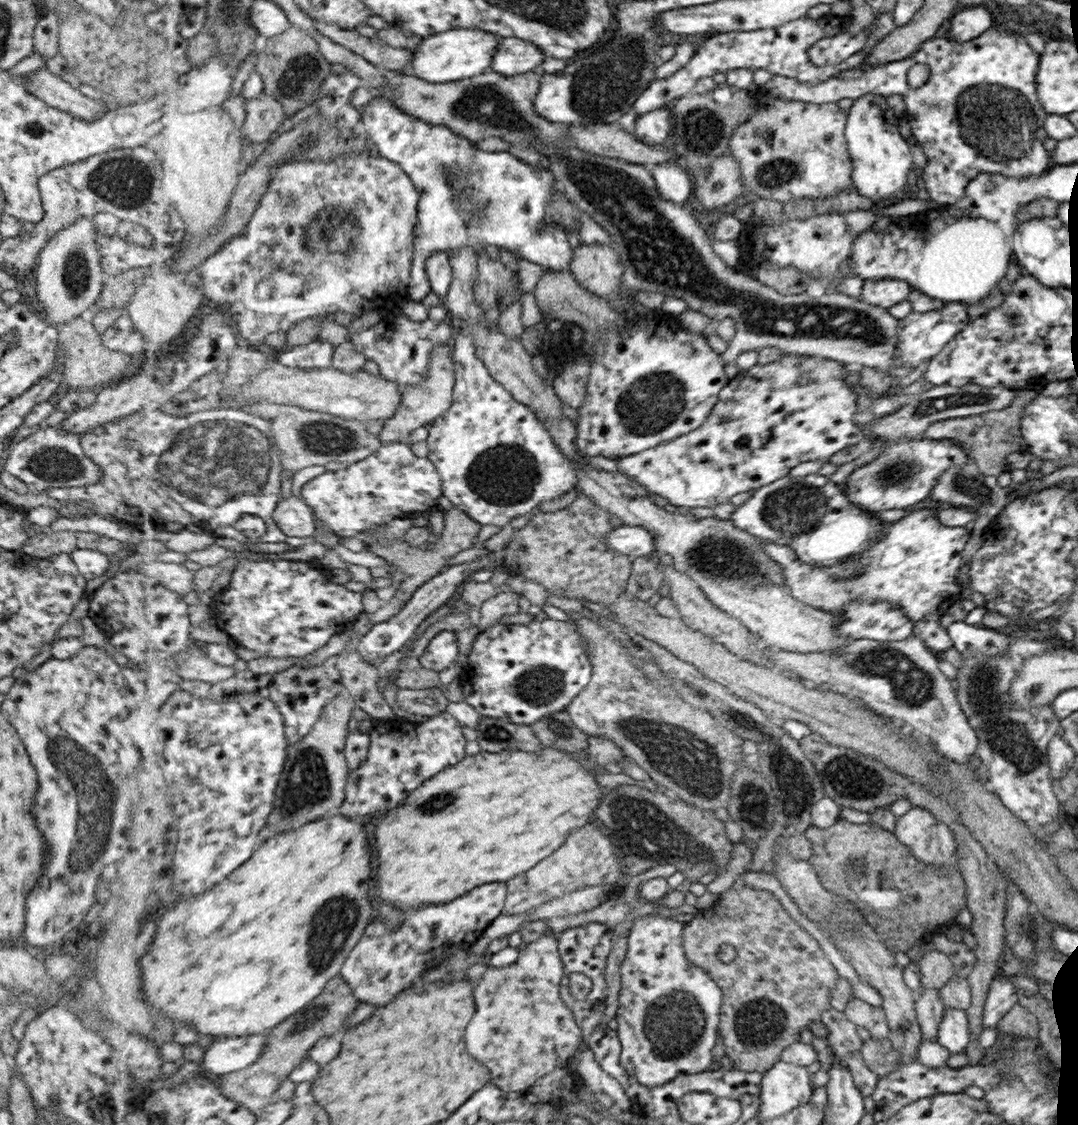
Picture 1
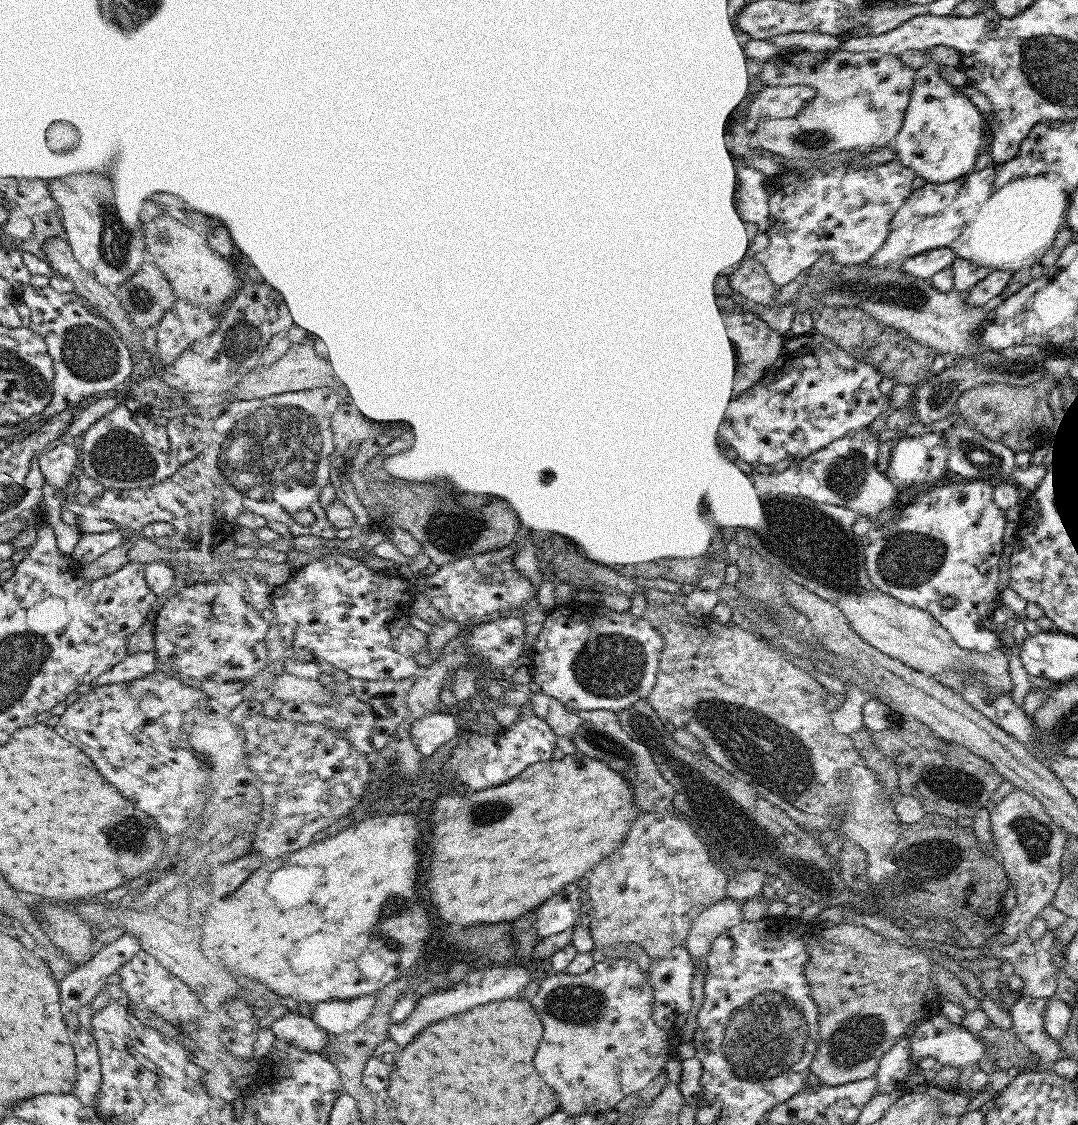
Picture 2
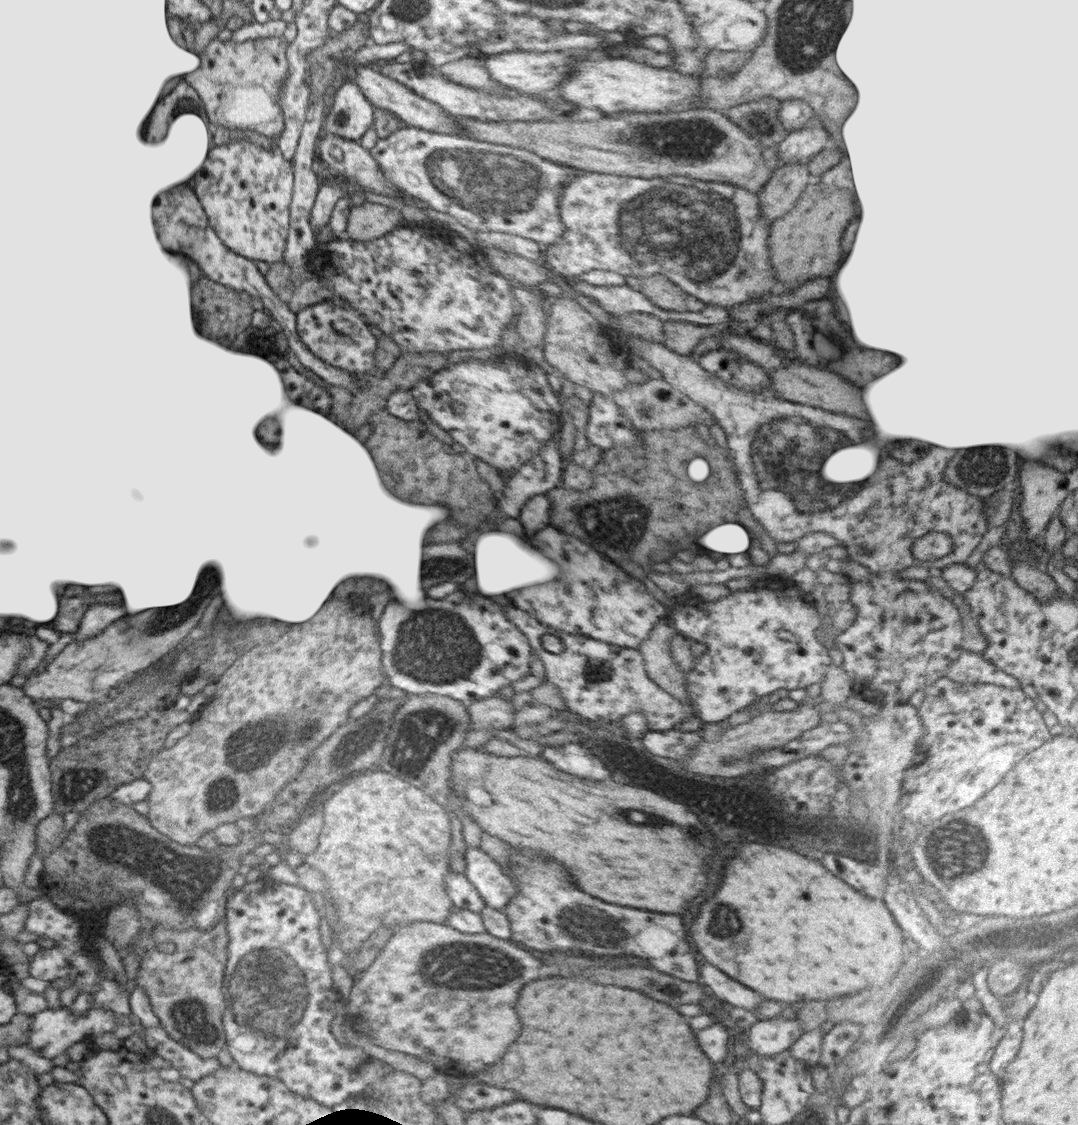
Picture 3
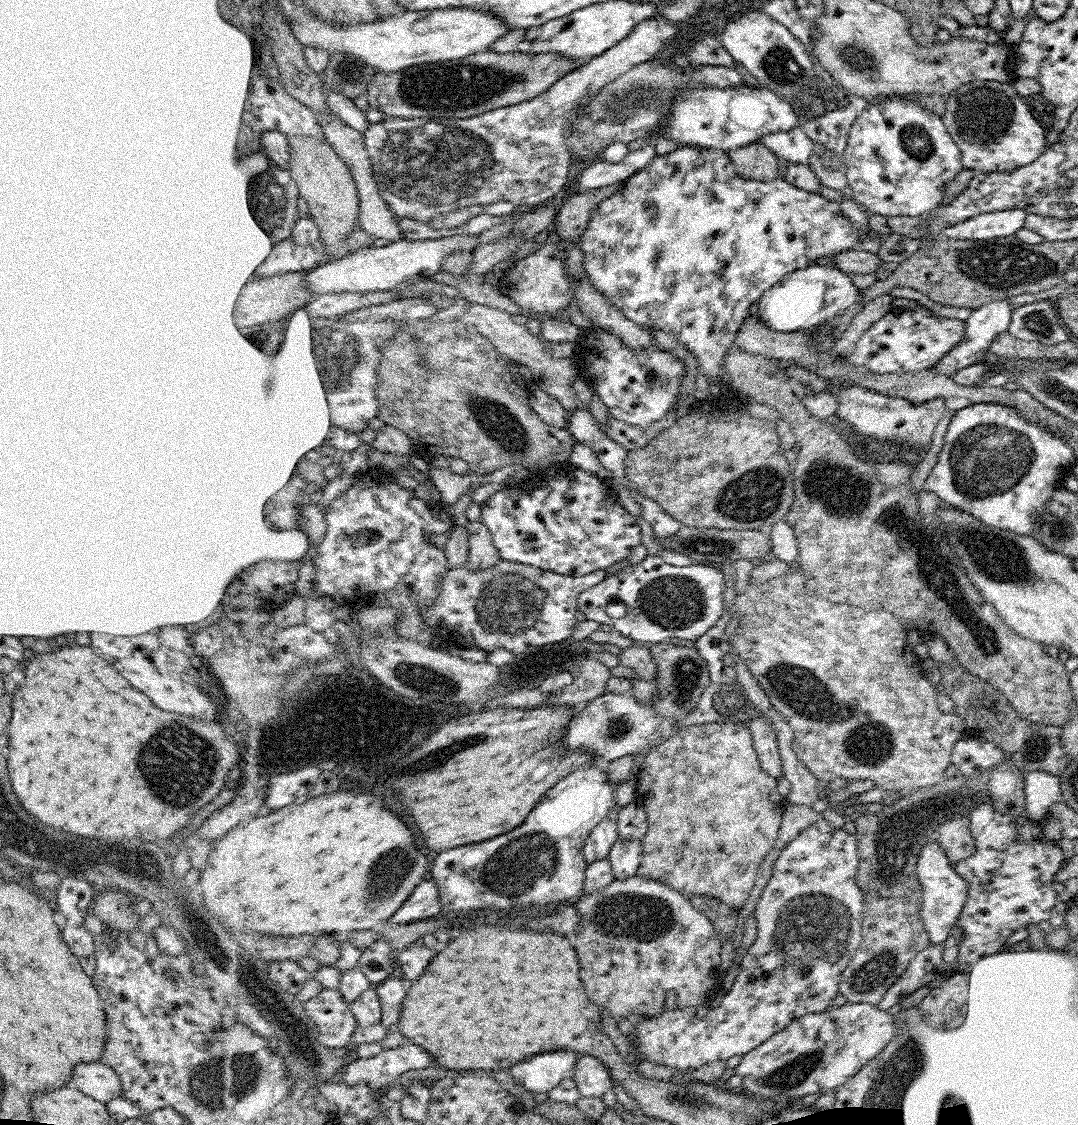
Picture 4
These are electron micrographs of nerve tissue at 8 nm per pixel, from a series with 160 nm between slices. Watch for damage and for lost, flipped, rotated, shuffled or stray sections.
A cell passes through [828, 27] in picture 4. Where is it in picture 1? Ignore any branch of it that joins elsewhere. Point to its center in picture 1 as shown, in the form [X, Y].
[807, 157]

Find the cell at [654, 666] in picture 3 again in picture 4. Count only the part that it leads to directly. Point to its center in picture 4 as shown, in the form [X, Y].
[484, 554]

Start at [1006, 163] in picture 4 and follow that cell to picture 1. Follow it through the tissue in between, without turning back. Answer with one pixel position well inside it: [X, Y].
[880, 160]

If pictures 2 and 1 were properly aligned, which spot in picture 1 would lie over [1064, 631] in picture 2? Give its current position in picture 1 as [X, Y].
[1003, 625]

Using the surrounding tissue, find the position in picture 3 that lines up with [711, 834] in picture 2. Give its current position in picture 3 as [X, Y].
[334, 800]

